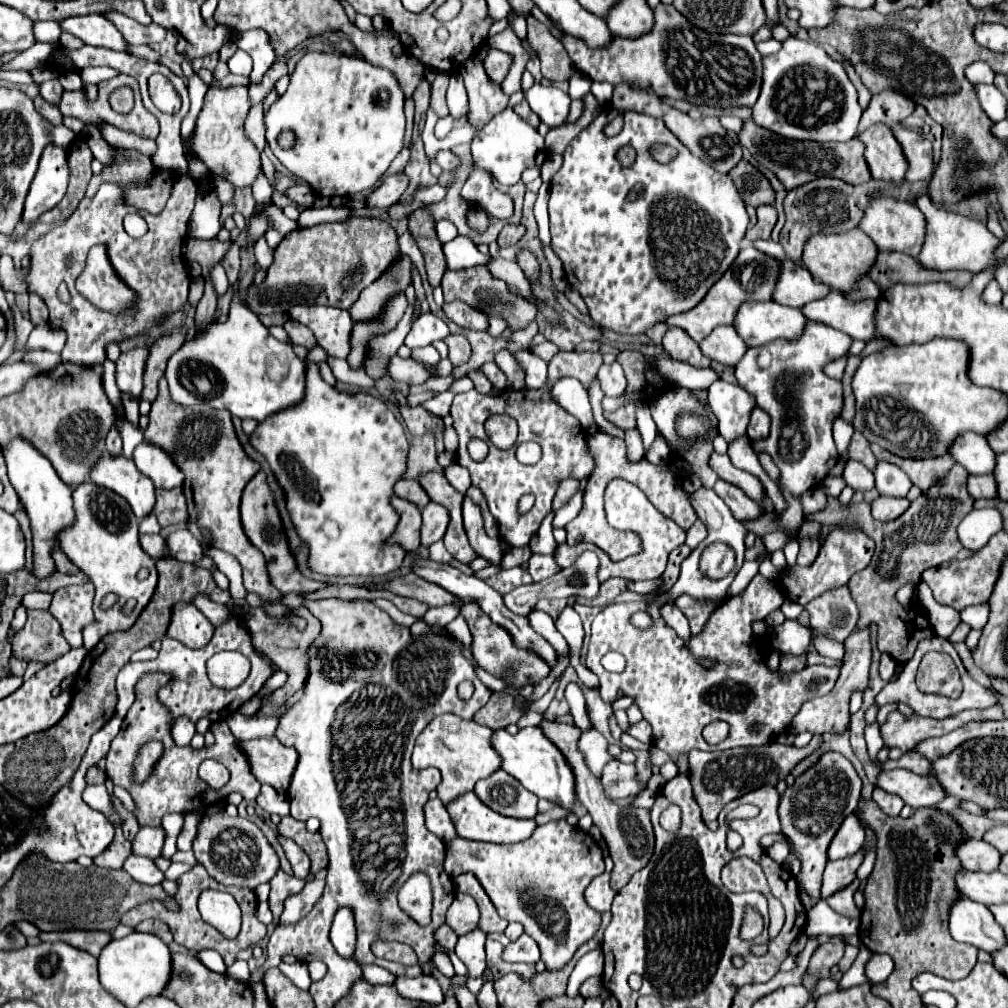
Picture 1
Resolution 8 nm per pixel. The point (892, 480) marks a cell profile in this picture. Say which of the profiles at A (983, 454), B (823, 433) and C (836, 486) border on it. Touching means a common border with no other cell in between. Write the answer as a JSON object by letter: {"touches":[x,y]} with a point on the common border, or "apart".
{"A":"apart","B":"apart","C":"apart"}

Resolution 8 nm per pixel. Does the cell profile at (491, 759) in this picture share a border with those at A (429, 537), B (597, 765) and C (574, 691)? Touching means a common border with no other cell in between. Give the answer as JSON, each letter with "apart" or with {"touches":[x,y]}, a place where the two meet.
{"A":"apart","B":"apart","C":"apart"}

